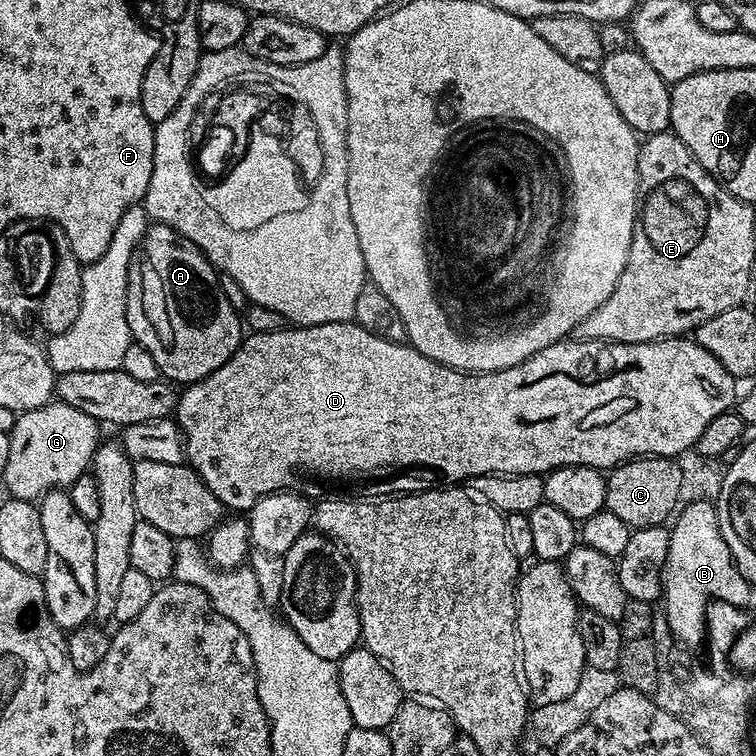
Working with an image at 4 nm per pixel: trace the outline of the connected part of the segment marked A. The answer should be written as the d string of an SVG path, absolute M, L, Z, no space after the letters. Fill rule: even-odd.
M153 223L128 273L126 322L135 343L146 346L165 381L187 386L214 374L238 350L242 316L230 306L220 285L221 273L178 230Z

